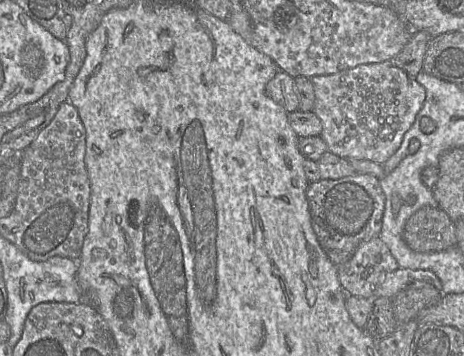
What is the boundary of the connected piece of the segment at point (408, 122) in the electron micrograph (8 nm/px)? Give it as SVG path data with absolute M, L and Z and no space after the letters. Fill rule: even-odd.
M391 61L362 64L336 74L314 76L310 79L315 91L313 112L322 123L321 137L326 142L328 151L342 158L384 164L400 147L404 134L413 125L426 99L426 90L416 78L409 76Z

